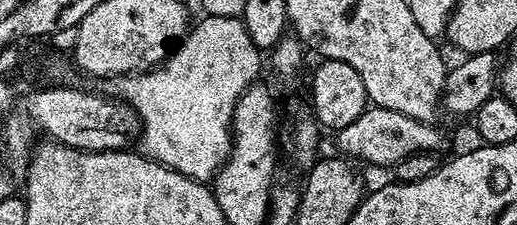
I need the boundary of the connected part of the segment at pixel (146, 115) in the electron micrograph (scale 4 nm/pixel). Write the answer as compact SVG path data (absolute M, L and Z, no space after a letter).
M205 16L202 19L160 66L146 70L144 74L123 74L112 79L108 83L108 93L133 106L141 117L140 153L191 180L209 184L221 165L229 159L229 150L233 146L235 104L245 90L258 81L263 54L251 36L247 36L247 28L240 18Z

